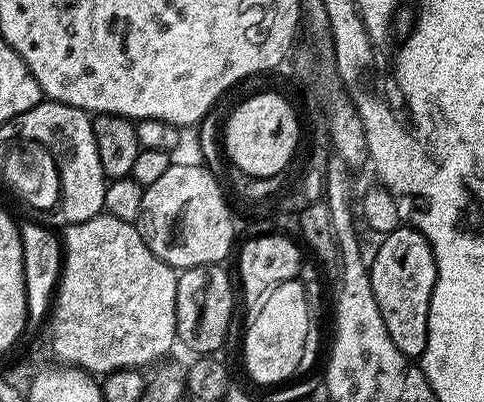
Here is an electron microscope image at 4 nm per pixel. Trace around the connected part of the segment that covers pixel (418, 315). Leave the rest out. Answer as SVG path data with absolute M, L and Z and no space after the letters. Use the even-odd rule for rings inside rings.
M417 227L394 228L384 236L379 254L368 267L376 306L380 306L384 326L388 326L388 338L396 342L396 350L400 350L405 356L421 357L428 342L430 299L438 277L434 252L426 235Z

